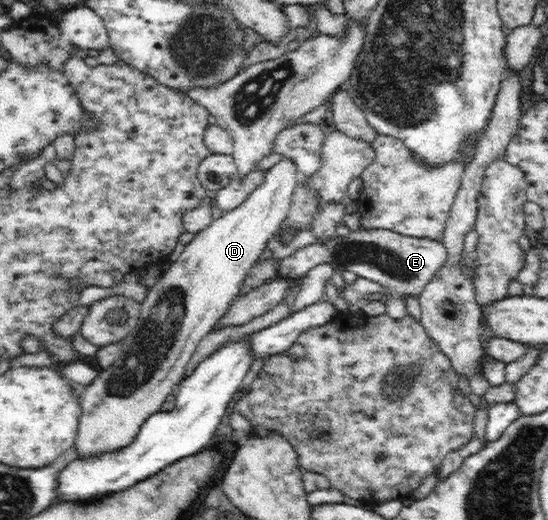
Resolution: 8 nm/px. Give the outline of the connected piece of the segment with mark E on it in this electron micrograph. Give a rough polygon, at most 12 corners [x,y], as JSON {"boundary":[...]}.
{"boundary":[[379,228],[315,236],[281,261],[329,264],[407,299],[443,269],[443,241]]}

